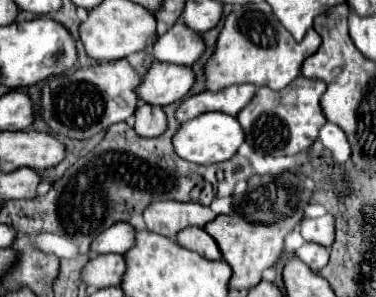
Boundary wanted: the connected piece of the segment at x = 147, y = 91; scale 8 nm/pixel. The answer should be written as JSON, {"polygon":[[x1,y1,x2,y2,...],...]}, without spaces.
{"polygon":[[154,60,148,72,142,76,142,82,136,86,136,92,140,100,164,106,184,98,192,84,194,84,192,68]]}

